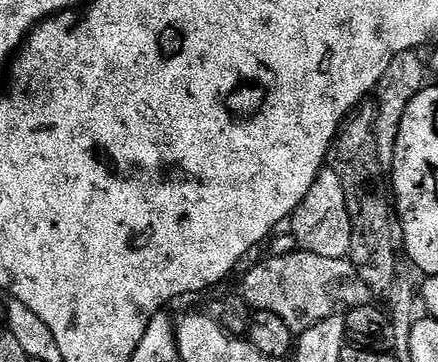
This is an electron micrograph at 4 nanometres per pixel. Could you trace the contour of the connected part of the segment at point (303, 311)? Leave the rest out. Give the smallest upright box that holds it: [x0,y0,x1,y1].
[243,251,369,335]

